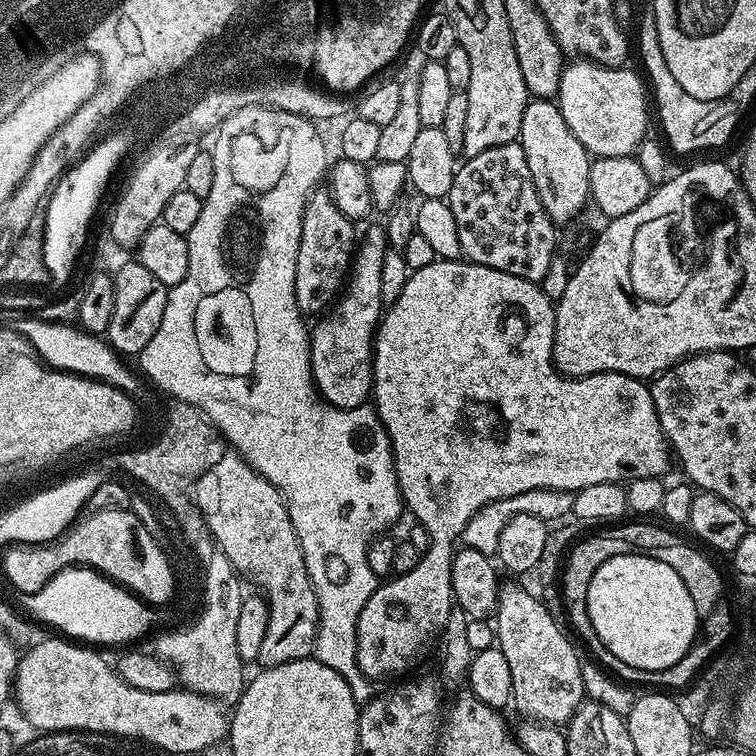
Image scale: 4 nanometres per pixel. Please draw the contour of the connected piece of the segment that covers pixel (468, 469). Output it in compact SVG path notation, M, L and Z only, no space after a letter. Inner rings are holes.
M459 258L454 260L434 259L428 266L423 266L421 269L413 271L408 277L405 286L402 289L402 294L399 295L398 300L386 308L383 313L380 326L376 330L376 339L372 346L372 395L370 397L371 403L376 409L376 413L380 415L382 426L388 435L388 443L392 445L392 457L394 458L394 466L396 467L396 477L400 486L400 494L404 498L407 511L412 511L412 520L415 523L421 524L426 530L428 535L428 547L423 549L420 554L420 561L418 566L414 566L414 570L410 570L401 576L393 575L391 578L385 579L383 583L377 587L376 593L369 598L366 606L362 606L362 610L358 614L358 630L356 631L356 653L358 654L358 666L362 670L362 674L367 676L369 681L377 682L383 676L396 676L399 672L407 670L411 664L416 664L428 652L428 647L432 643L437 643L438 637L443 633L446 622L450 618L450 610L454 607L454 597L452 594L452 558L454 555L454 547L452 543L455 540L459 541L464 535L466 524L470 522L470 518L478 510L482 510L482 506L498 502L502 498L514 498L514 494L526 494L530 490L538 490L545 488L546 490L558 490L559 492L576 493L586 486L598 486L598 482L610 482L611 484L619 484L630 480L637 480L638 478L654 478L655 476L663 477L664 471L668 468L668 460L670 464L670 449L668 447L668 439L664 437L662 426L658 422L658 410L654 406L654 398L652 397L652 389L643 379L627 376L621 372L599 372L593 376L577 376L575 378L564 376L560 373L556 365L552 363L551 355L546 354L546 345L550 340L550 309L553 307L554 302L549 298L543 290L540 289L539 283L534 281L527 281L526 278L515 277L512 274L503 273L502 270L490 269L484 265L469 262L467 259Z

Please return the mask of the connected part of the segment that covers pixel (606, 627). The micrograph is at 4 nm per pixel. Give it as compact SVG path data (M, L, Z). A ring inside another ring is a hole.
M630 550L621 556L610 558L610 562L602 562L598 570L594 570L594 578L590 578L590 590L586 594L586 606L590 610L590 622L594 626L594 634L627 668L637 668L643 672L666 670L683 660L690 646L695 644L700 627L700 619L696 613L694 598L690 598L690 590L682 578L678 578L678 570L666 566L666 562L658 562L650 554L639 556L636 550Z

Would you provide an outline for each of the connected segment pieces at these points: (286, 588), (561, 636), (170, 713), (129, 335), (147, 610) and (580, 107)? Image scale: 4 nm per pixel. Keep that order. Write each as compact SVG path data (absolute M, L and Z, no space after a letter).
M232 450L219 455L217 461L197 479L192 486L191 495L202 518L205 519L215 547L224 553L237 573L248 572L249 578L254 583L260 584L259 591L266 594L270 622L266 626L266 639L262 642L262 651L258 654L259 663L264 668L273 668L282 666L286 662L309 659L316 651L320 607L318 598L314 594L312 579L306 570L298 534L294 534L288 507L284 504L284 495Z
M508 583L500 589L494 627L496 644L500 652L506 654L506 663L510 666L514 708L521 712L521 717L541 724L567 725L586 699L582 659L568 641L569 633L560 632L555 618L538 597Z
M68 638L58 639L34 645L25 656L23 653L19 657L16 666L14 704L16 700L21 714L37 728L37 733L104 732L107 736L139 738L157 750L165 748L168 752L200 752L227 737L230 712L221 701L187 690L158 694L150 694L150 690L136 690L117 674L111 663L107 664L98 653L91 652L96 650Z
M138 262L124 264L112 276L114 282L114 314L110 314L110 324L106 333L106 340L121 357L139 357L141 350L154 338L158 330L158 322L162 322L162 314L166 314L168 289L165 284L158 282L146 266Z
M79 566L61 571L42 590L25 596L24 603L38 619L62 631L59 633L93 645L132 642L142 637L154 622L155 611L135 593Z
M583 58L573 59L565 67L558 97L560 113L562 118L566 118L566 126L570 126L574 138L578 138L578 142L582 142L584 149L593 157L632 156L649 135L650 100L646 95L645 81L641 73L637 72L631 72L628 66L607 68L604 64L596 64L593 60Z

